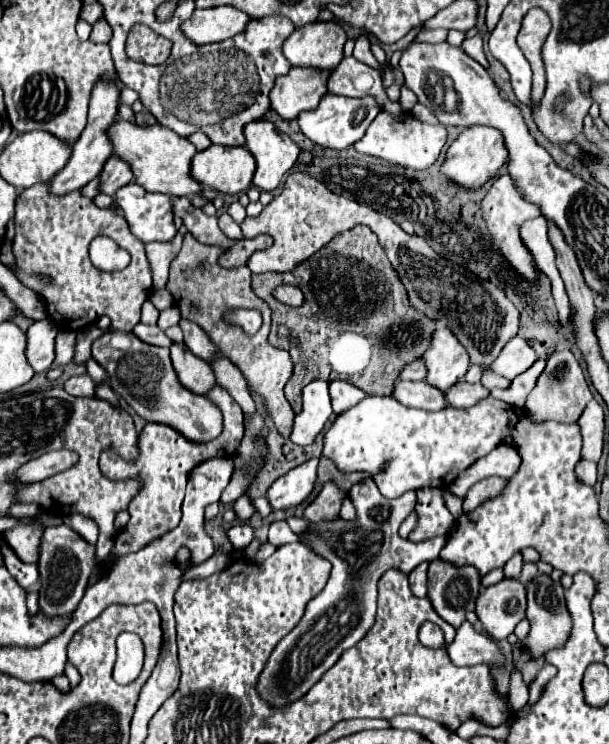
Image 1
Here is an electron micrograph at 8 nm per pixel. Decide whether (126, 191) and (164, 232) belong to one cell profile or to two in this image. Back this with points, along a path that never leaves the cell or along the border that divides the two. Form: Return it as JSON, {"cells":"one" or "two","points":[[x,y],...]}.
{"cells":"one","points":[[137,221]]}

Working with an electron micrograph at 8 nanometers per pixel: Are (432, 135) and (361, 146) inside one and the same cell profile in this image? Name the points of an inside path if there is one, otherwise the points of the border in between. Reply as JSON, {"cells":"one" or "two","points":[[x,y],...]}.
{"cells":"one","points":[[397,145]]}

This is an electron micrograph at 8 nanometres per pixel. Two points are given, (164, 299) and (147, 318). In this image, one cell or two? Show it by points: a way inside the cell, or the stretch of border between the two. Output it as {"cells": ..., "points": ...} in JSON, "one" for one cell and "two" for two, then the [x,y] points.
{"cells":"two","points":[[148,299],[154,304],[155,308],[157,308],[159,312]]}

